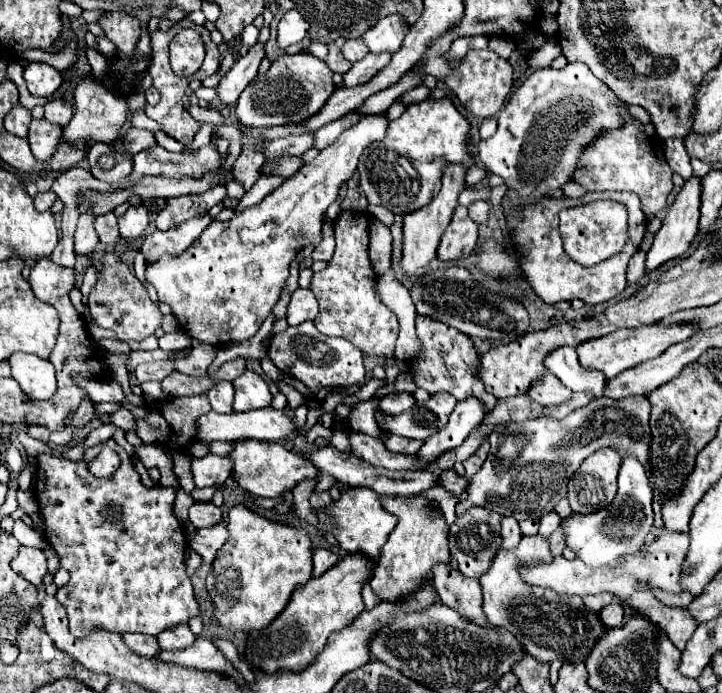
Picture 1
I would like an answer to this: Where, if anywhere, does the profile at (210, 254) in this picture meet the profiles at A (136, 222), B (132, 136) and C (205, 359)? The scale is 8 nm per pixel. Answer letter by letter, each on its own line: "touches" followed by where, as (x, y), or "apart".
A: apart
B: apart
C: touches (204, 341)

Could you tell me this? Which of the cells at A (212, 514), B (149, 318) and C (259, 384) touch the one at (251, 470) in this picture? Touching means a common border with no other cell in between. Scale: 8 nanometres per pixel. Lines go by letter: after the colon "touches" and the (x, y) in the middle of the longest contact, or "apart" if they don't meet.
A: apart
B: apart
C: apart

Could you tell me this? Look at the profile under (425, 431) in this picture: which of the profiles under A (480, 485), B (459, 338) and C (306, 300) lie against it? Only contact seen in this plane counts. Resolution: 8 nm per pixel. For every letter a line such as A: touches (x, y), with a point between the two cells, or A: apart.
A: apart
B: touches (448, 393)
C: apart

